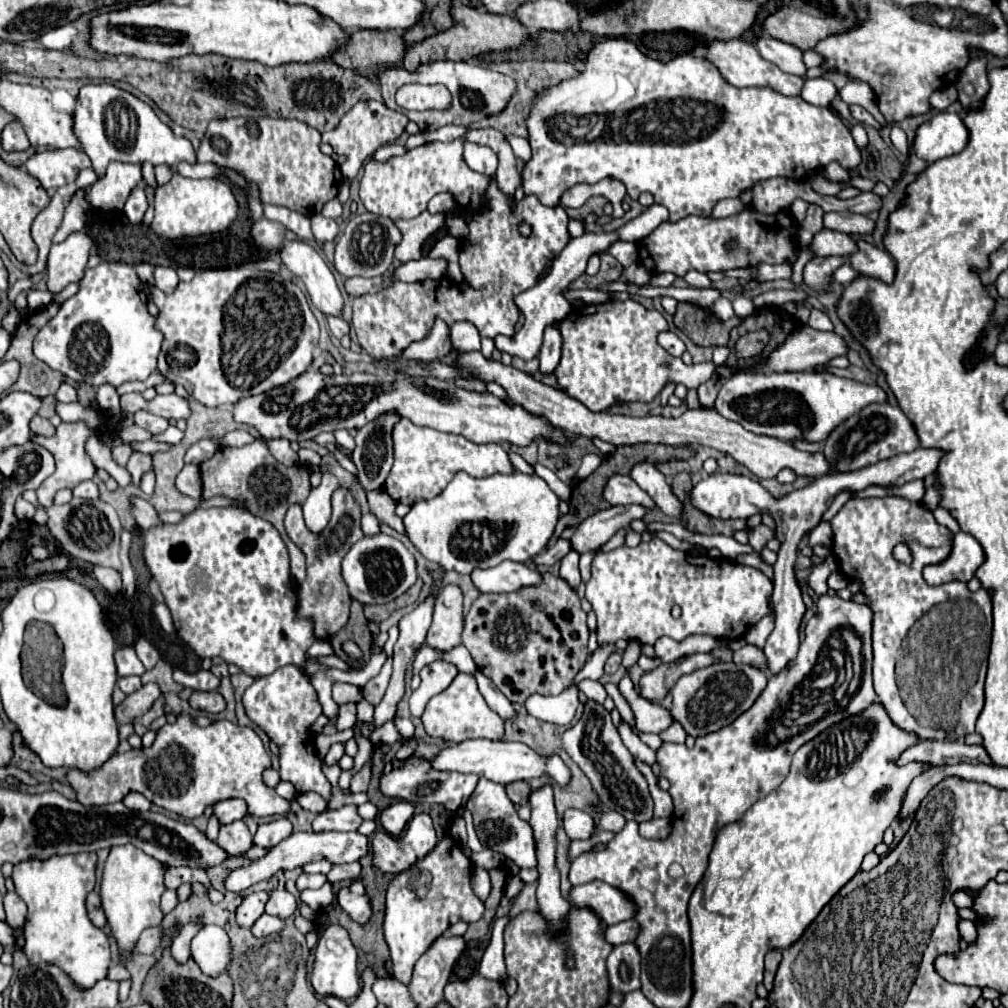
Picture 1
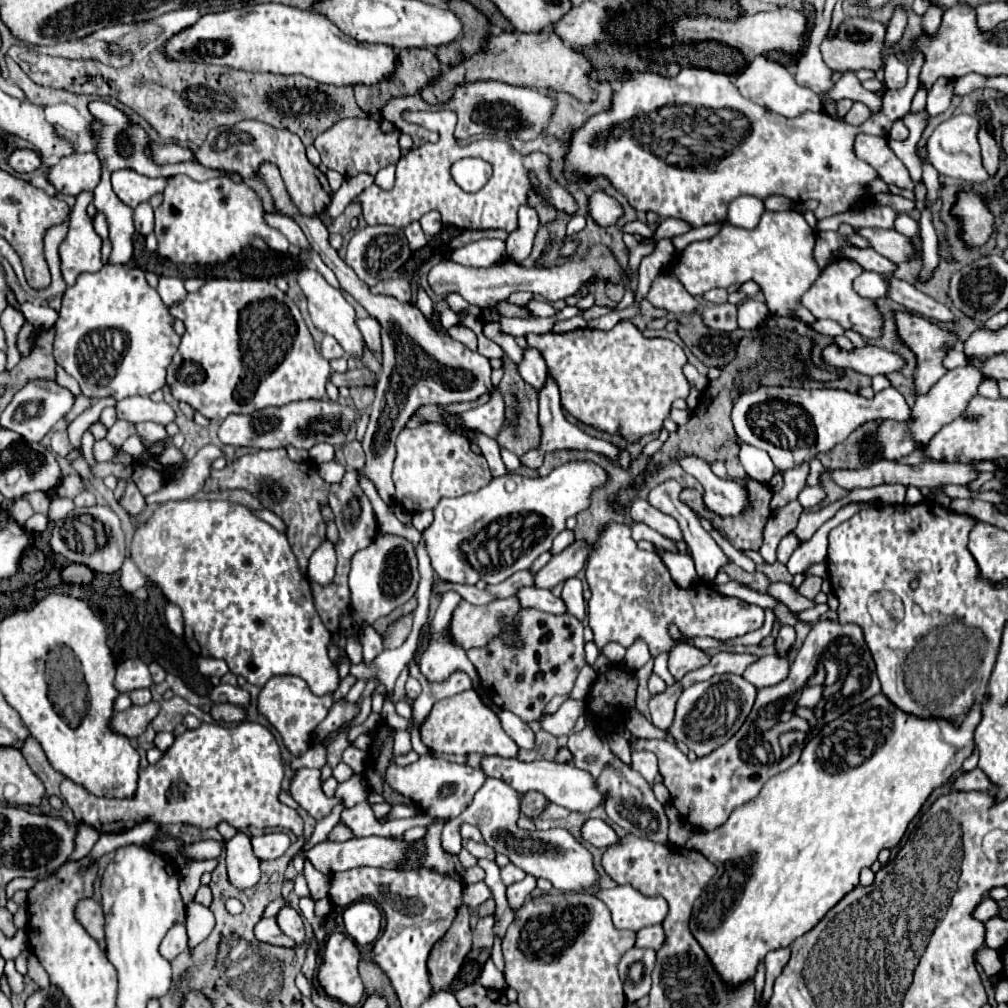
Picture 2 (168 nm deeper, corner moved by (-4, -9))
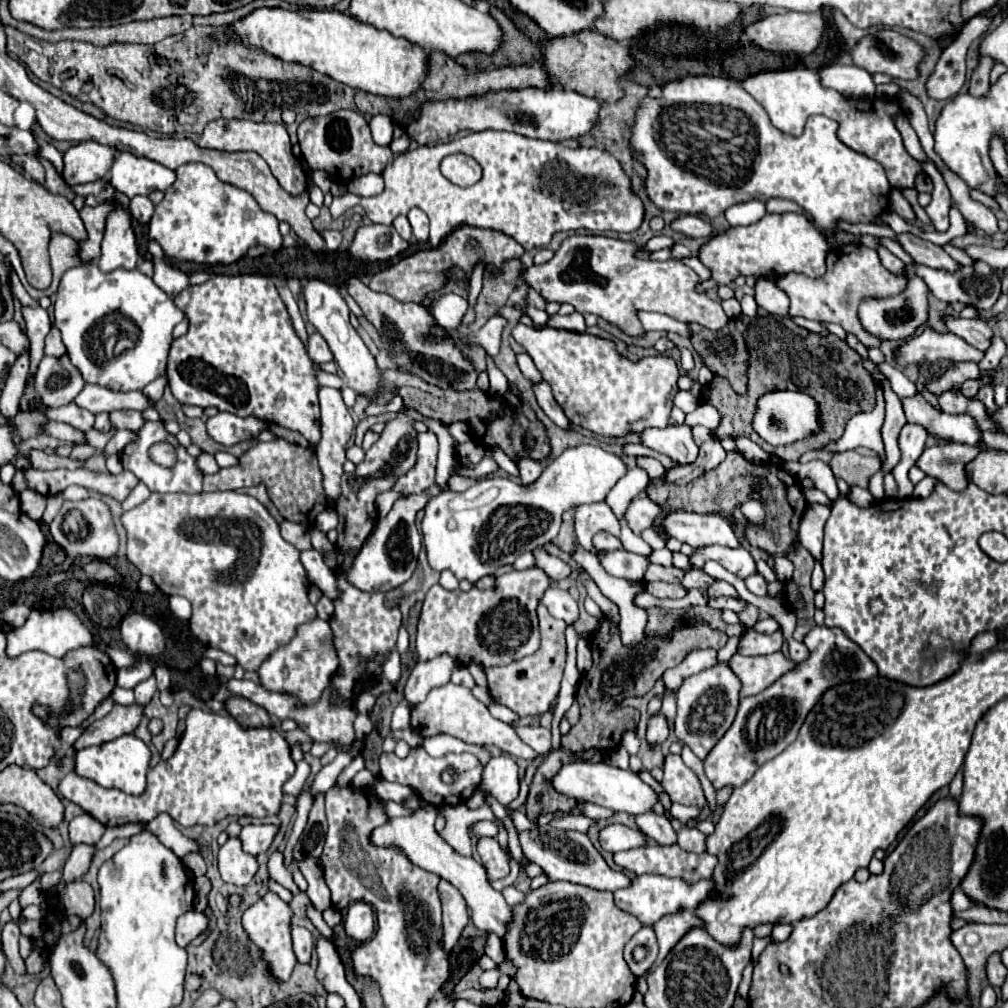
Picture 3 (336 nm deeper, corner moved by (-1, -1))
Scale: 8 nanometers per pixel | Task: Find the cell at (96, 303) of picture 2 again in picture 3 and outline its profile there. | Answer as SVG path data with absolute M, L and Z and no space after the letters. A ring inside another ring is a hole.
M80 264L72 270L68 270L58 286L56 304L54 304L54 326L62 334L62 342L68 350L70 362L80 370L82 378L88 384L98 384L110 390L142 390L152 380L166 374L166 358L172 344L172 330L178 322L184 320L184 312L176 308L172 298L164 294L152 278L144 276L140 270L126 270L116 268L112 272L102 272L98 264ZM110 336L120 336L128 340L128 352L122 350L122 354L106 354L106 342Z

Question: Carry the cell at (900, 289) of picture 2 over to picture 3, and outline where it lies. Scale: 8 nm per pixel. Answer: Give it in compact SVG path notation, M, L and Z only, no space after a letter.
M944 314L944 324L952 334L964 338L968 344L972 344L980 350L988 350L992 330L984 320L966 320L966 318L960 318L960 316Z

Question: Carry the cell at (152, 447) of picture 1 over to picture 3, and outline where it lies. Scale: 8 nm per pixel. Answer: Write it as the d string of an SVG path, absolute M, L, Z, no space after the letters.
M50 422L44 428L50 436L64 440L64 442L72 442L72 444L86 444L86 434L82 434L80 430L76 430L70 424L62 424L62 422Z

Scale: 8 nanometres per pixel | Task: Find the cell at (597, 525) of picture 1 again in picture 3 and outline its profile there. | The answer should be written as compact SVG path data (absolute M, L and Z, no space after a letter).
M538 566L502 574L494 590L478 590L474 586L470 592L460 588L448 592L440 584L434 584L426 594L418 622L418 660L430 660L448 652L464 666L480 664L488 668L534 654L540 646L536 606L540 594L544 594L550 584L552 578Z

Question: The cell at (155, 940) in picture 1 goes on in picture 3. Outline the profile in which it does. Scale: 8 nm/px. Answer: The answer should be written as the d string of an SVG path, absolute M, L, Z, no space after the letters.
M190 910L190 912L182 914L176 922L176 944L180 948L186 948L200 932L206 930L206 924L208 924L208 920L200 912Z

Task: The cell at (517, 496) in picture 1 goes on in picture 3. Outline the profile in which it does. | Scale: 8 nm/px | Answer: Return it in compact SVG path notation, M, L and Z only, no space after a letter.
M582 444L564 450L542 470L540 478L528 486L504 476L492 476L492 478L480 478L466 492L444 490L426 504L426 516L422 520L422 540L428 552L428 562L438 572L442 570L454 572L458 580L468 578L470 582L476 582L482 576L494 574L500 566L514 564L514 560L520 554L534 550L548 540L554 540L562 524L562 514L566 510L574 510L582 504L602 502L610 492L610 488L624 474L626 474L626 466L618 456L602 450L600 446Z

